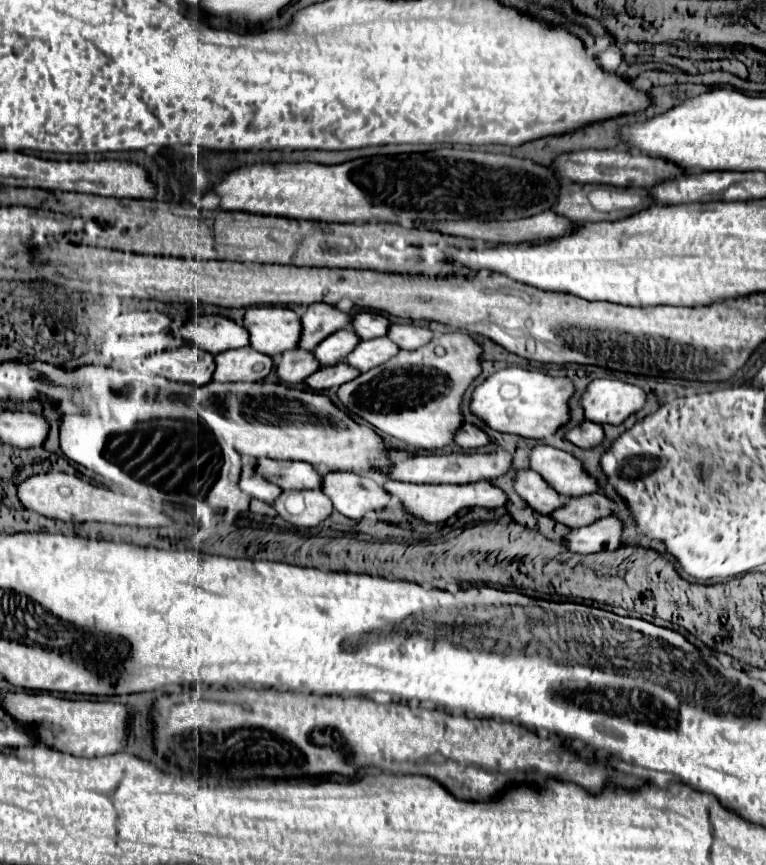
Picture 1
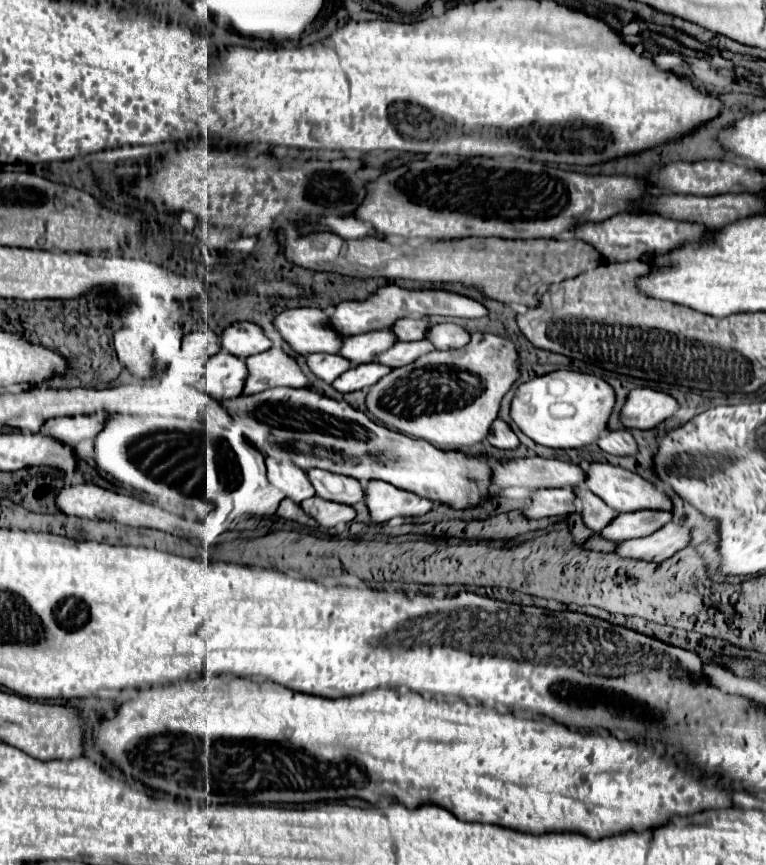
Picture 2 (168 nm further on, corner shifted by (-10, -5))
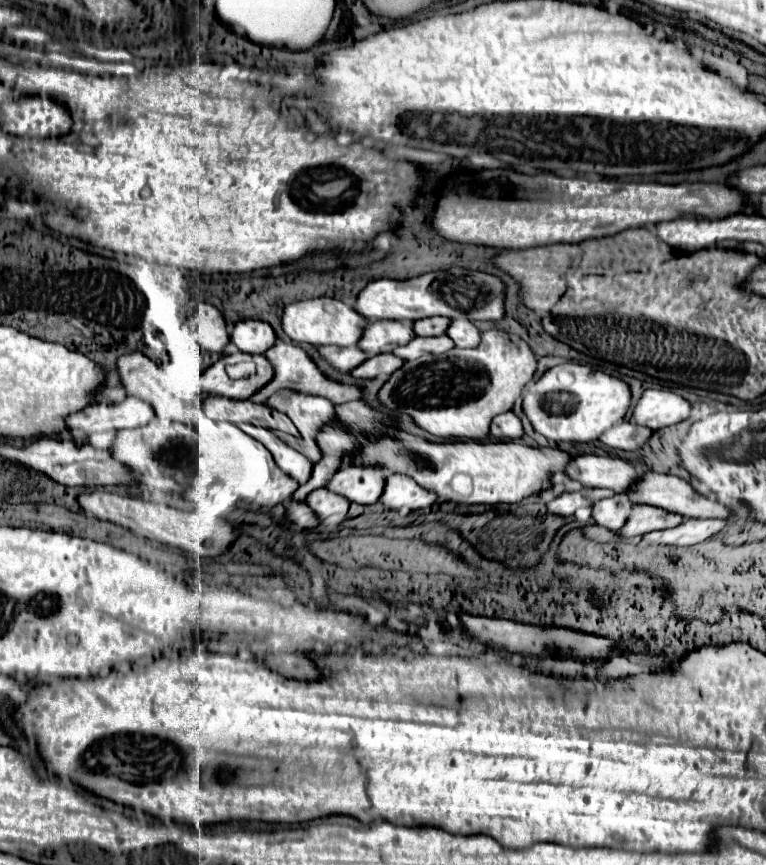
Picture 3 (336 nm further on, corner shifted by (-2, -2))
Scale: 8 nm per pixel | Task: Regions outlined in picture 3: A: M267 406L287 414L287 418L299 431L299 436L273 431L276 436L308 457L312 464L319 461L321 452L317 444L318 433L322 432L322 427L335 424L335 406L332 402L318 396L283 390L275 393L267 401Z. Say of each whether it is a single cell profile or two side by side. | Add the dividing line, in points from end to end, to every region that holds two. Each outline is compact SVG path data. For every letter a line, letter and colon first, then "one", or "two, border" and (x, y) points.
A: one

